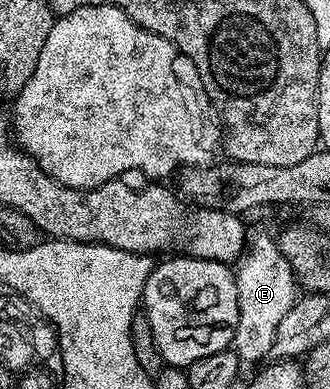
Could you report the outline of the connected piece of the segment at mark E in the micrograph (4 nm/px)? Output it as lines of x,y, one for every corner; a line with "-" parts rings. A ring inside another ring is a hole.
257,233
248,238
244,253
235,265
237,294
239,295
239,323
235,327
233,344
234,353
242,362
262,362
269,357
271,343
275,343
275,331
279,323
287,316
287,311
297,301
299,286
297,276
293,274
291,263
279,251
276,240
265,233

